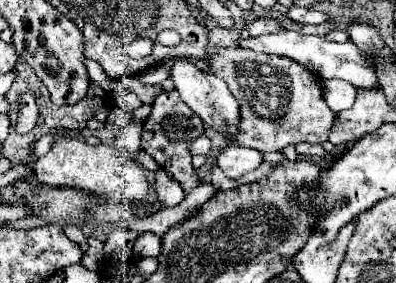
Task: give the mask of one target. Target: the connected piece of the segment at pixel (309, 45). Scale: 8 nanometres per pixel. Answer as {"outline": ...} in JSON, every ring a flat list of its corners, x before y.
{"outline":[[279,31,279,33,267,33,267,35,259,35,259,37,241,39,239,47,257,51,257,53,273,53,273,55,291,57,293,61,299,61,311,73,319,73,321,79,345,79,345,81,353,83,357,89,377,87,377,73,375,73,373,63,369,59,365,59,359,53,357,45,351,41,333,43,333,41,327,41,325,37,317,37,317,35,303,35,297,31]]}

